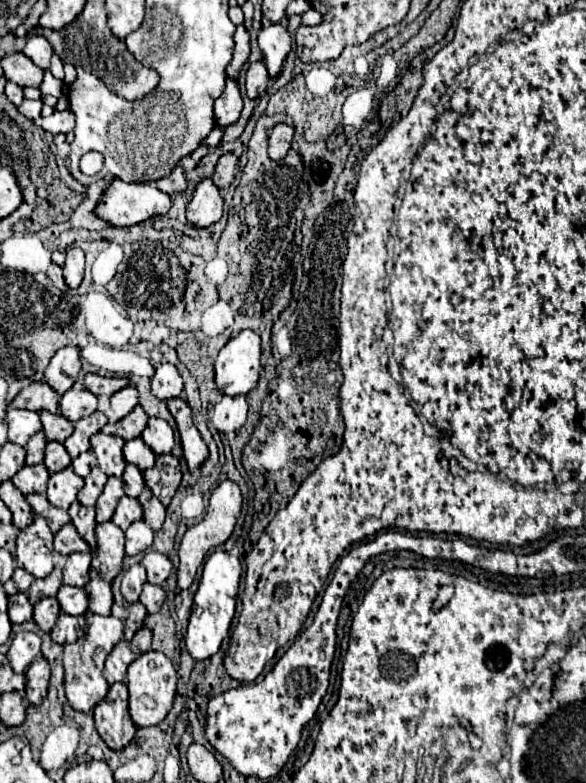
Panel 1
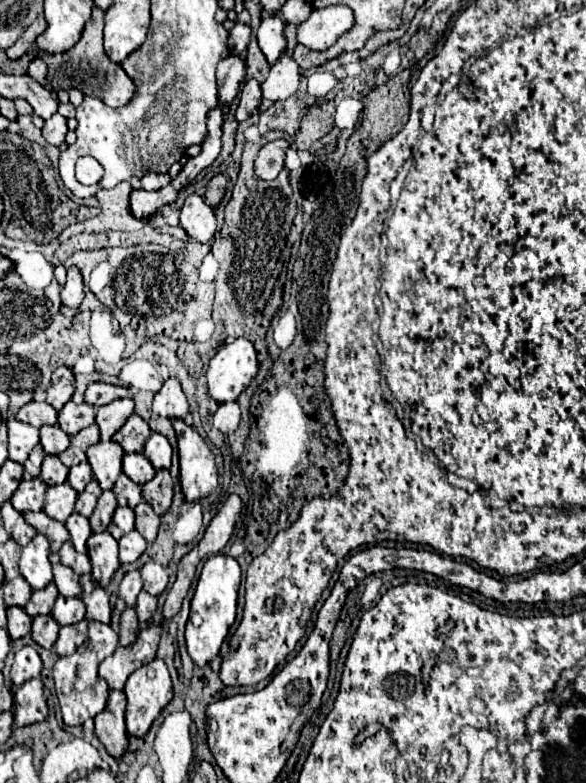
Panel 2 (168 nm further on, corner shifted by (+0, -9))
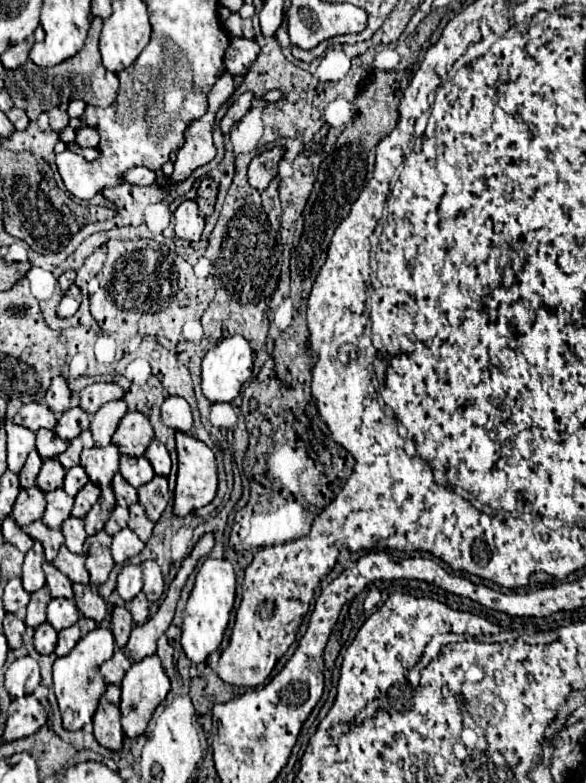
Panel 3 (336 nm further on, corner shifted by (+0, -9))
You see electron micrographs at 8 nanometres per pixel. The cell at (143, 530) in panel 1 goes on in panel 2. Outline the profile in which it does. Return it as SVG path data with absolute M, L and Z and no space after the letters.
M136 529L126 533L118 543L120 543L120 563L134 563L148 547L146 539Z

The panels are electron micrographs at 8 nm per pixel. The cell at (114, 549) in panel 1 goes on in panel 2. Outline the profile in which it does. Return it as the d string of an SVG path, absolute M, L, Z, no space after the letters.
M94 533L88 539L88 557L92 561L92 577L100 587L106 587L120 567L118 541L108 533Z

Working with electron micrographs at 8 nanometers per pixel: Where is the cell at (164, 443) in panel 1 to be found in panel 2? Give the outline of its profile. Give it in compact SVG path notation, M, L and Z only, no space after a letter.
M152 433L150 439L146 441L144 455L150 459L150 463L152 463L156 469L170 469L172 445L170 445L170 441L168 441L164 435Z

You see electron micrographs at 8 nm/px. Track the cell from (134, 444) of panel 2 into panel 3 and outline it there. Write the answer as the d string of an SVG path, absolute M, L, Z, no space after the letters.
M128 411L120 421L112 437L112 443L118 445L120 453L124 455L142 457L152 439L154 439L154 431L148 417L140 411Z

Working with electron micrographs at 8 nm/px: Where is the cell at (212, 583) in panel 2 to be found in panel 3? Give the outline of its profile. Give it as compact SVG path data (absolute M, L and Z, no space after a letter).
M206 559L202 563L194 581L194 589L186 603L182 625L182 649L192 663L204 663L208 655L220 647L234 605L234 589L236 589L236 575L230 561Z

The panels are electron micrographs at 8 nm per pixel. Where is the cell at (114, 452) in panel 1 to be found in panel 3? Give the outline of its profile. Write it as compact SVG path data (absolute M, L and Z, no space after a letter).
M116 445L92 447L82 451L80 465L84 467L86 475L96 487L106 489L110 487L110 479L118 473L118 459L120 459L120 451Z

